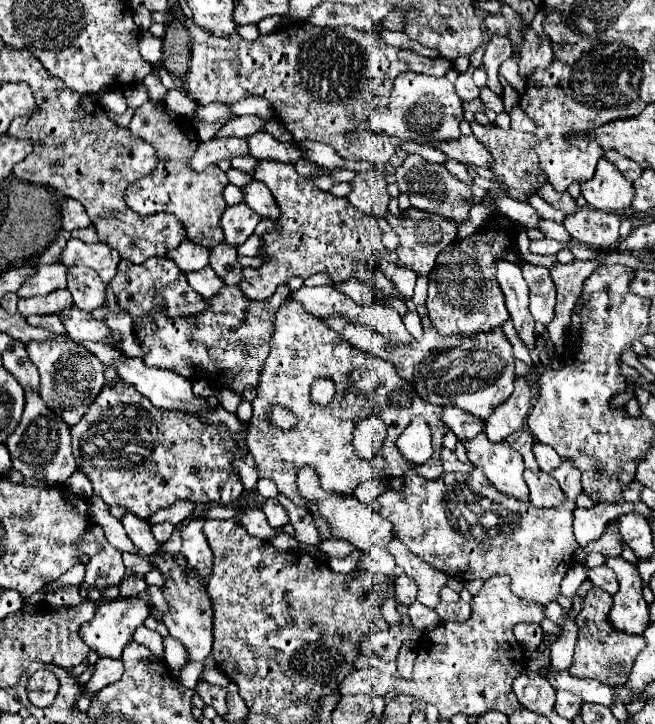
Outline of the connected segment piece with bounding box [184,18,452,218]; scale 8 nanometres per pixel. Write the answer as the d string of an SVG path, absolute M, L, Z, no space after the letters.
M186 18L186 28L192 36L192 58L190 58L190 70L188 70L188 90L194 96L198 104L210 104L210 102L238 102L248 96L264 96L274 112L276 118L284 124L284 128L296 138L296 142L302 140L316 140L322 144L332 146L344 160L356 160L356 162L370 162L374 164L372 170L368 172L358 172L356 178L350 182L352 190L346 196L348 202L358 208L360 212L374 214L378 218L384 218L388 210L384 210L390 202L390 196L386 194L386 162L394 156L402 140L394 136L376 135L372 130L362 132L358 138L350 136L354 128L358 128L370 114L386 110L388 106L388 96L392 92L394 80L398 74L412 70L412 72L422 72L422 74L432 74L432 76L444 76L450 68L452 62L446 58L426 58L414 50L398 50L394 46L388 46L378 32L362 32L350 26L340 26L340 28L320 28L310 22L296 22L294 26L284 26L268 36L260 36L254 42L244 40L238 32L234 32L228 38L218 38L208 34L206 30L200 30L200 26L194 24L192 18Z

